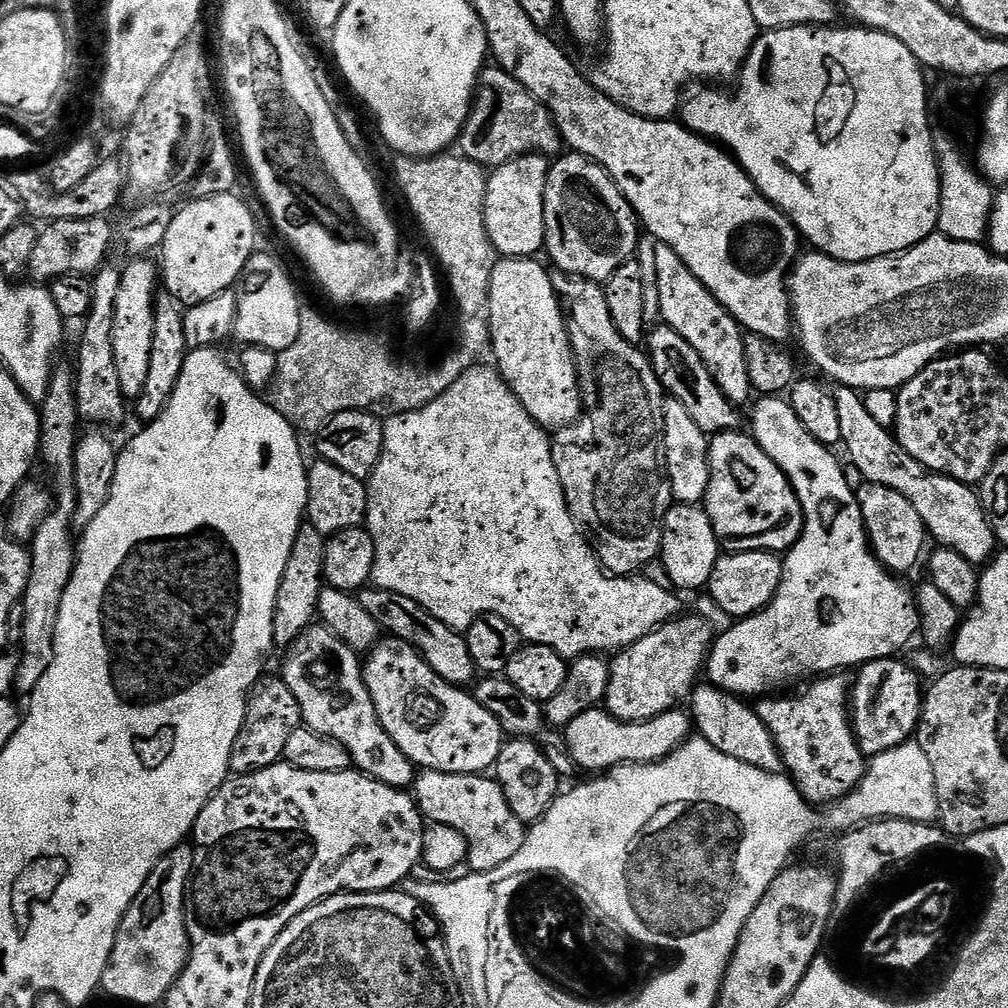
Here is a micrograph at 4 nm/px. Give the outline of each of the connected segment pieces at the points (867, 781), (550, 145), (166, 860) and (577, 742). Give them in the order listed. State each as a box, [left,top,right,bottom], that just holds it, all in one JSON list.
[[840,742,940,826],[458,66,562,170],[102,846,196,1004],[566,707,690,774]]

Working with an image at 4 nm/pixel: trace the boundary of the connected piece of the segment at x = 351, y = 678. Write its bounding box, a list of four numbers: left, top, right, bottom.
[282,626,414,789]

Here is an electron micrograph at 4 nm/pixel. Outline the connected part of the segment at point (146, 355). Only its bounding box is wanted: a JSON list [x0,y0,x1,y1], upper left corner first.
[114,258,158,398]

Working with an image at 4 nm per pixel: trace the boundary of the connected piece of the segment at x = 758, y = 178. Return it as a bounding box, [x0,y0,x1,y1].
[678,26,940,264]

